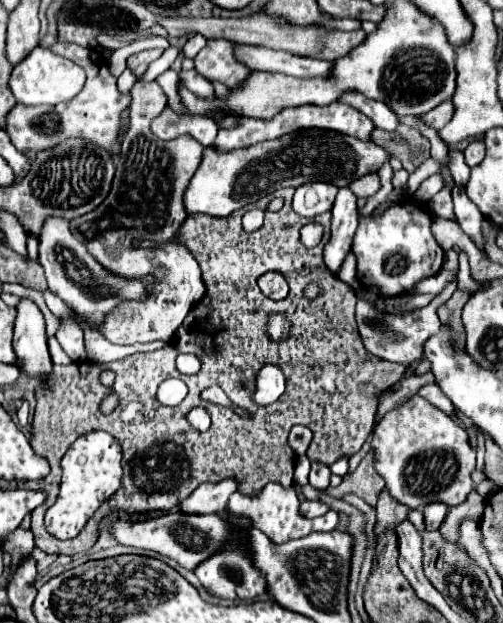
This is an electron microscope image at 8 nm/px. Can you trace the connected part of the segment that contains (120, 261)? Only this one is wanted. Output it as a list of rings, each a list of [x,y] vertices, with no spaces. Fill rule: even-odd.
[[[136,81],[136,85],[132,87],[130,127],[128,127],[124,141],[122,141],[120,161],[116,159],[116,175],[114,175],[114,181],[112,181],[112,189],[110,189],[108,197],[94,211],[72,221],[74,237],[82,245],[86,245],[88,253],[108,273],[114,273],[116,277],[122,277],[122,279],[138,279],[138,281],[142,281],[146,277],[154,279],[154,287],[148,293],[150,297],[146,297],[144,301],[122,301],[118,307],[114,307],[110,313],[106,313],[104,321],[96,327],[96,331],[102,333],[102,337],[106,337],[110,343],[116,343],[116,345],[152,343],[152,341],[158,341],[158,339],[168,341],[174,335],[174,331],[182,325],[184,317],[188,315],[190,303],[200,299],[202,291],[204,291],[204,283],[202,283],[202,277],[200,277],[198,263],[194,261],[190,251],[186,251],[186,247],[172,243],[172,237],[176,235],[178,225],[186,219],[184,191],[190,183],[190,177],[196,173],[196,169],[202,161],[202,149],[204,147],[194,137],[188,137],[188,135],[180,135],[172,141],[160,141],[158,137],[154,137],[150,133],[150,123],[166,106],[166,95],[156,81],[150,81],[150,83]],[[132,237],[154,239],[154,241],[162,243],[162,247],[160,249],[128,249],[128,241],[132,241]]]

